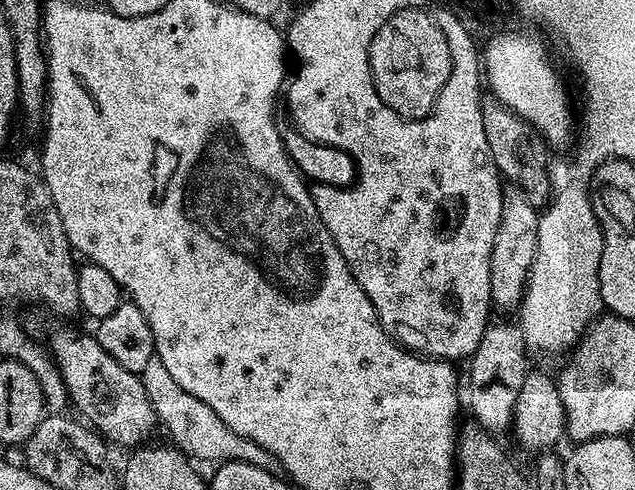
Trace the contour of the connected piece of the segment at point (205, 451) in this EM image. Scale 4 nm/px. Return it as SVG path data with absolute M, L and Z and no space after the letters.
M156 356L152 360L148 360L148 368L144 368L140 377L144 384L144 392L154 409L155 419L170 433L169 441L187 458L197 460L199 463L201 463L200 461L210 462L209 464L247 462L271 472L279 469L276 456L272 456L272 452L268 452L264 448L260 448L260 444L232 432L232 428L228 428L228 424L224 424L224 420L220 420L220 416L216 416L216 412L212 412L212 408L208 408L208 404L204 404L200 400L196 400L196 396L184 392L184 388L180 388L180 384L176 384L176 380L172 380L168 368L164 368L164 364Z

